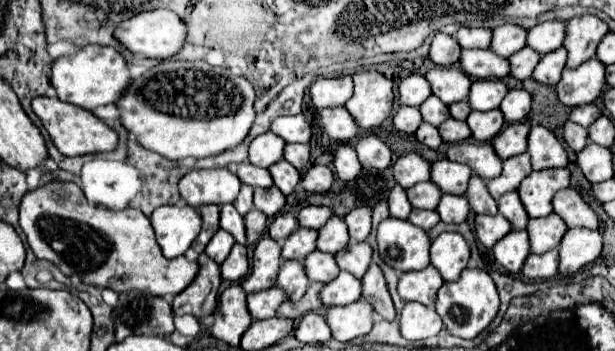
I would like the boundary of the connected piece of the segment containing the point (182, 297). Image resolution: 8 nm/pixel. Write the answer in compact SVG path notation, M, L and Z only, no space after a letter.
M206 253L198 257L198 265L200 269L194 281L174 297L174 303L172 303L174 315L194 315L200 319L200 317L212 315L216 309L220 267Z

